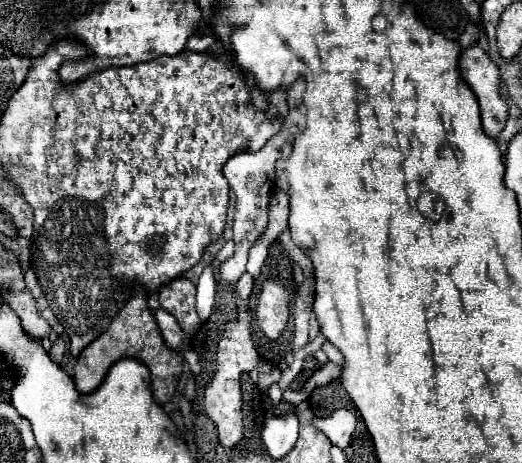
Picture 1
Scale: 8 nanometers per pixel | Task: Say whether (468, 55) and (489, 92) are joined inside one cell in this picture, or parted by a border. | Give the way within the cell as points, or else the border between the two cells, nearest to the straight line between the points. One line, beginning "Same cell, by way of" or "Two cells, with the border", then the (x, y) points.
Same cell, by way of (472, 66)

